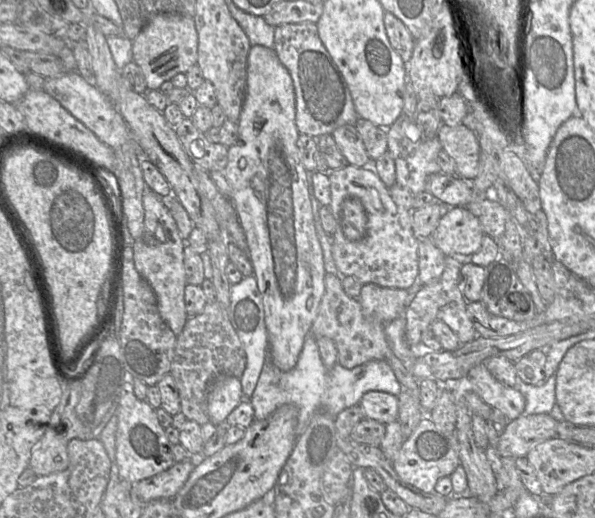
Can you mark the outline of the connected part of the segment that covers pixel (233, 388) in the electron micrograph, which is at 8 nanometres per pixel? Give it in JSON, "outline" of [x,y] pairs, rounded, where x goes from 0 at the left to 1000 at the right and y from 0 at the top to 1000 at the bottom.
{"outline":[[[366,726],[356,737],[348,764],[353,815],[361,822],[376,815],[382,803],[410,770],[402,730],[393,726]]]}

